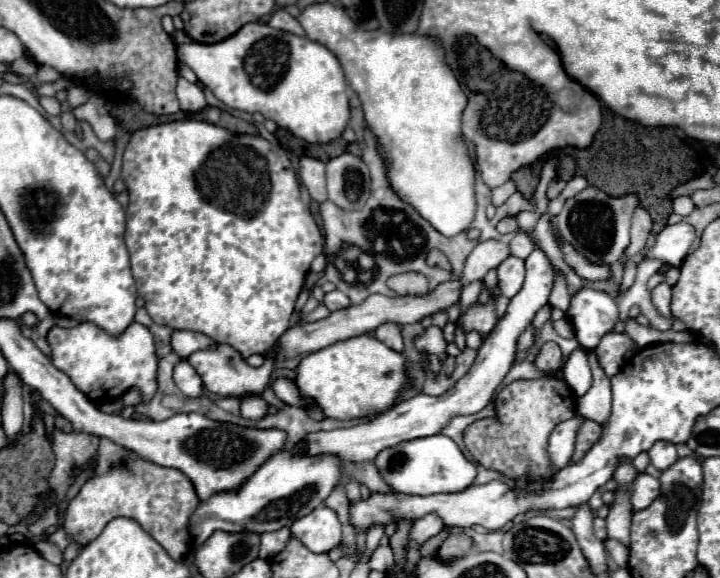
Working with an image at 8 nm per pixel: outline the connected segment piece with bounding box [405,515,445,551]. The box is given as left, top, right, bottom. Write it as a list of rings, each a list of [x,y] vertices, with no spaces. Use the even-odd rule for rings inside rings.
[[[425,515],[423,519],[417,519],[411,529],[409,529],[409,537],[407,537],[407,545],[405,549],[409,551],[411,547],[421,547],[427,539],[435,537],[441,529],[443,529],[443,521],[437,515]]]

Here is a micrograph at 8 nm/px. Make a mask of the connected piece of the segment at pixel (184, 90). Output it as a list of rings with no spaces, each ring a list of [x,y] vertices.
[[[179,77],[179,81],[177,81],[177,99],[181,103],[181,109],[187,113],[199,113],[201,109],[207,107],[203,87],[193,85],[183,77]]]

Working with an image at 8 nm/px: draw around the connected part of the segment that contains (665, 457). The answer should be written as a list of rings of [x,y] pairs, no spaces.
[[[659,441],[649,449],[649,457],[651,457],[651,465],[655,465],[659,471],[663,471],[677,461],[677,451],[675,451],[673,443]]]

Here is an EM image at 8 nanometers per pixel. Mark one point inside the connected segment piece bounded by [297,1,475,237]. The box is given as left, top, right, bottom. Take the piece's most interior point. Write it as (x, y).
(412, 102)

